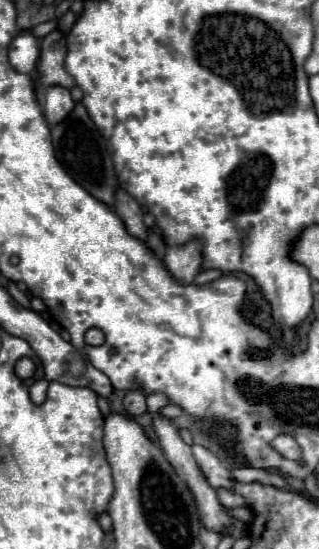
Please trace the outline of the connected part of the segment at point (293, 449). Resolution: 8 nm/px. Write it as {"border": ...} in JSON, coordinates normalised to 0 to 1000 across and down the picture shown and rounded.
{"border":[[[875,792],[856,807],[850,807],[881,829],[937,829],[944,825],[944,814],[931,811],[931,803],[906,792]]]}

